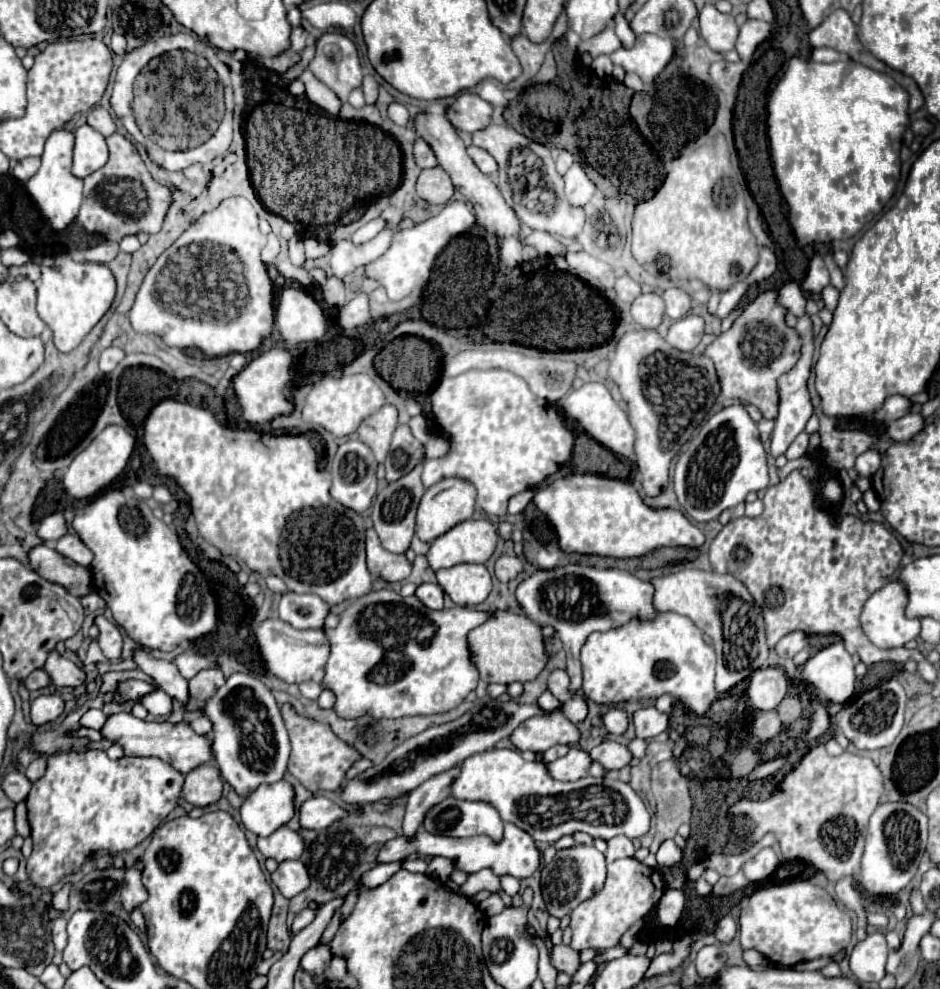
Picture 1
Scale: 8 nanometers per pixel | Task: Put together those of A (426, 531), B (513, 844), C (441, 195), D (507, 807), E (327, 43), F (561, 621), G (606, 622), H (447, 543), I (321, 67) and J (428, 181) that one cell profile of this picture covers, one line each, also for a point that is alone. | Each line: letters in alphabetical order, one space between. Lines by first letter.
A
B
C J
D
E I
F G
H

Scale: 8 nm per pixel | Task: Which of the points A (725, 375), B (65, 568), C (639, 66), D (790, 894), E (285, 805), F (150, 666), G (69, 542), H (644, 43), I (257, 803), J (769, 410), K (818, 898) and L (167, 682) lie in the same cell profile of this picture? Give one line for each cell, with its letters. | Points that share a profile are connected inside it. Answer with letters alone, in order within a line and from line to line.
A J
B
C H
D K
E I
F L
G

